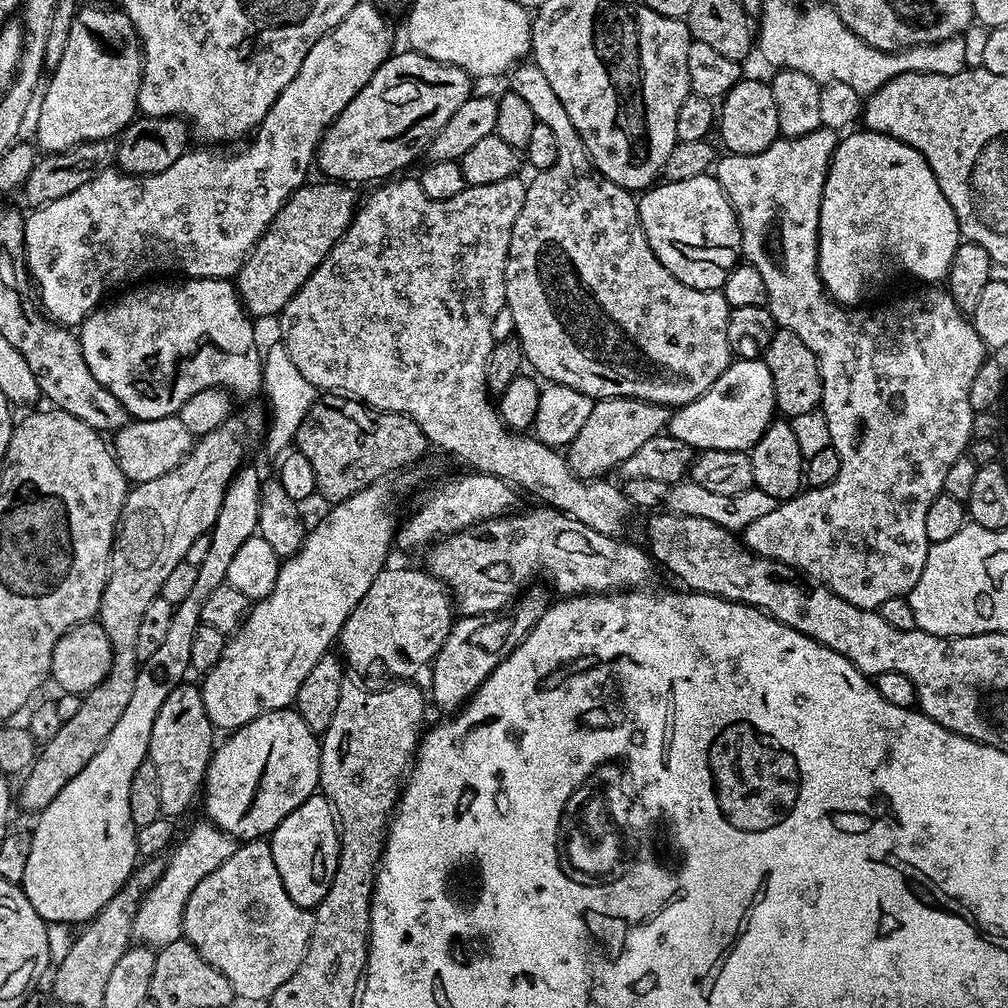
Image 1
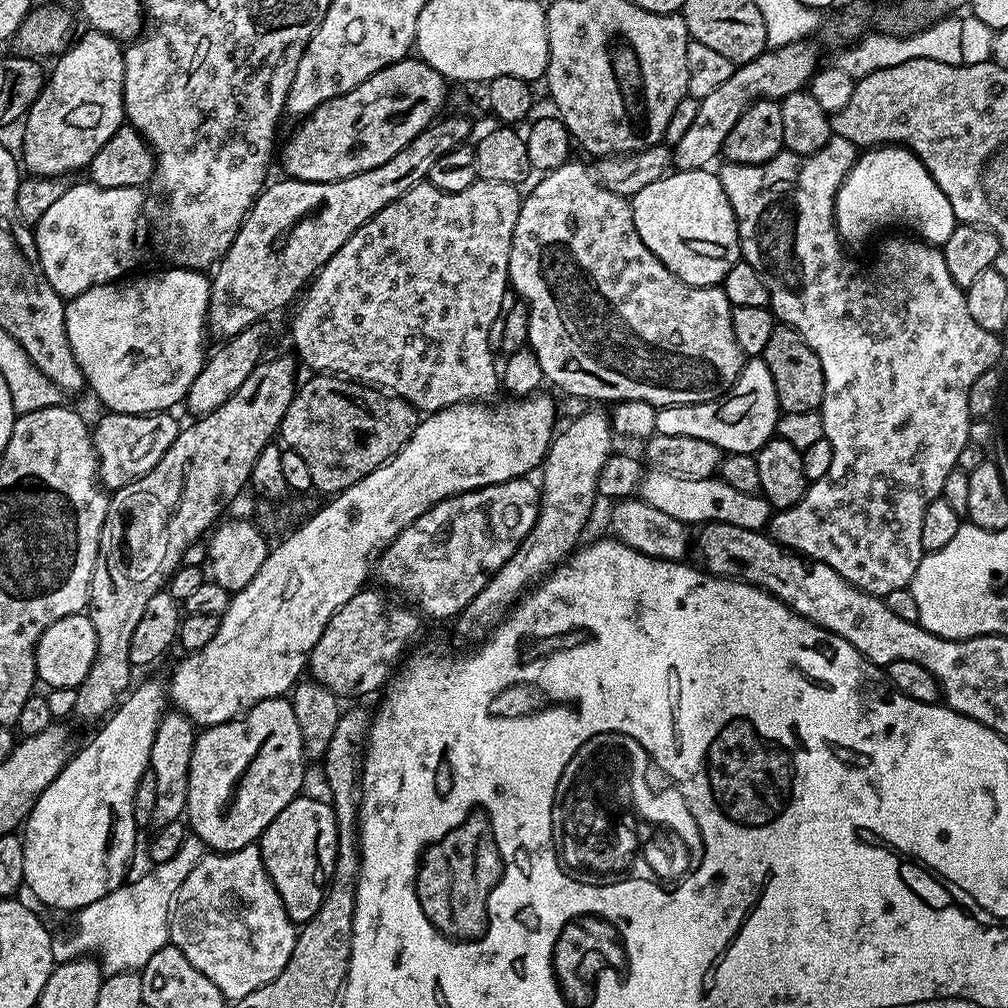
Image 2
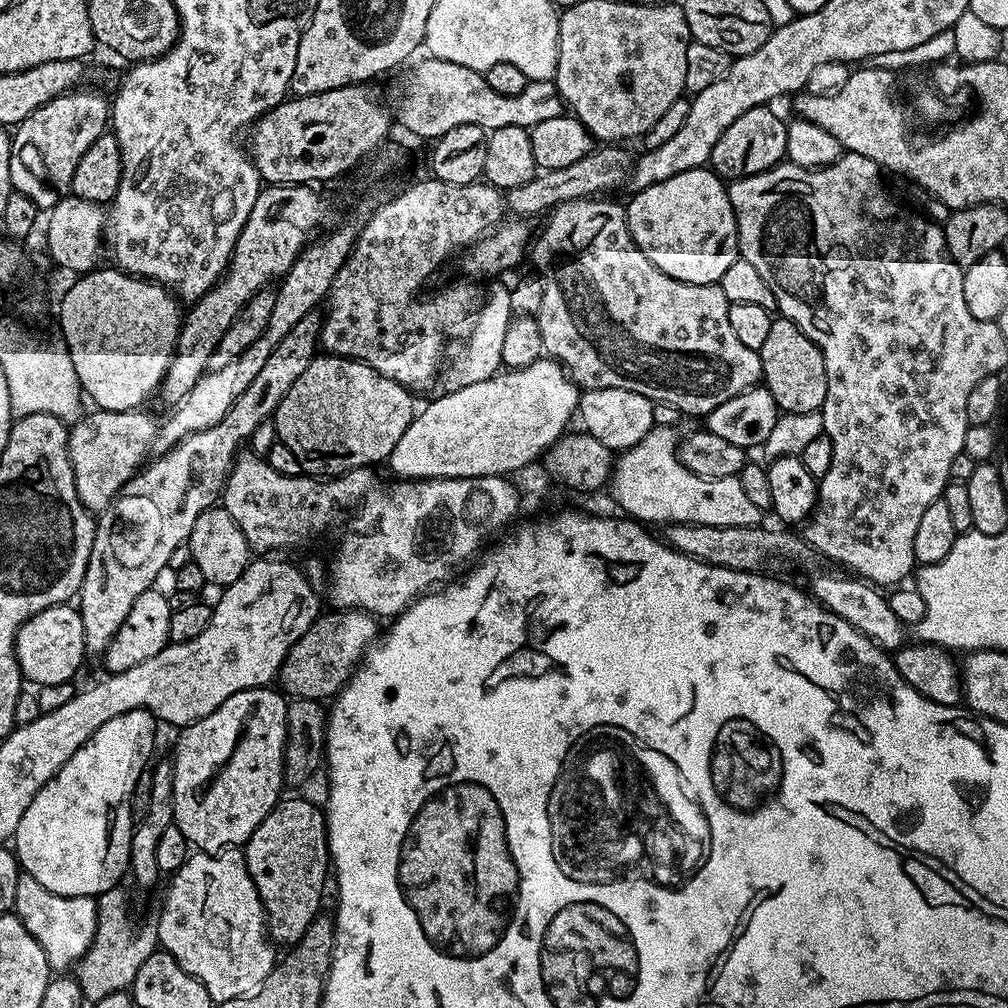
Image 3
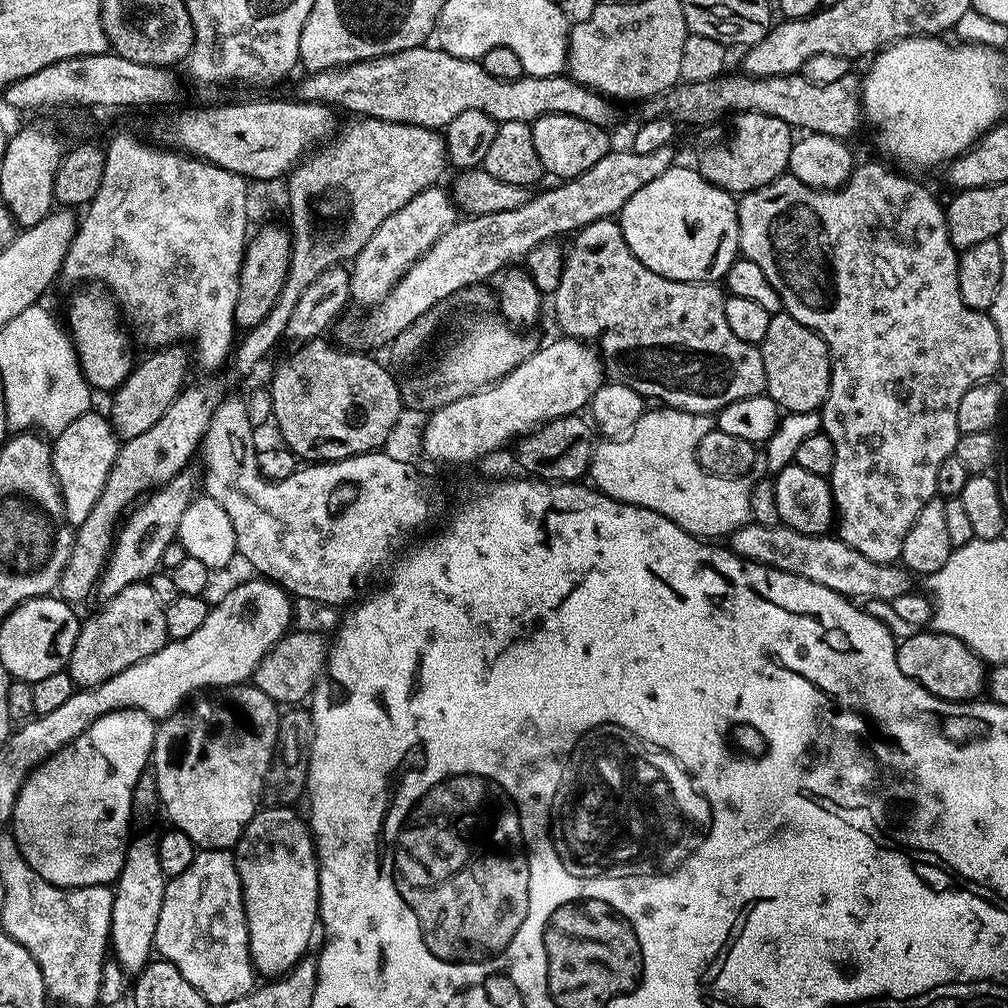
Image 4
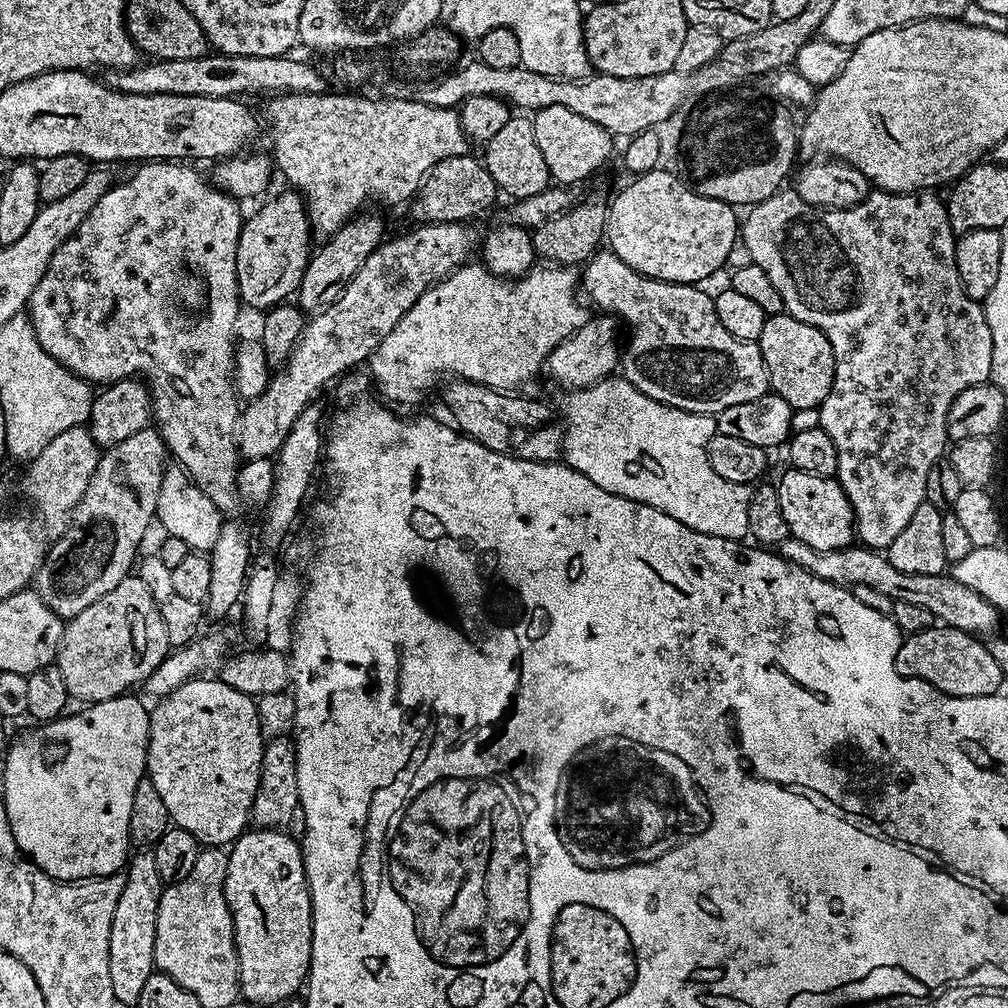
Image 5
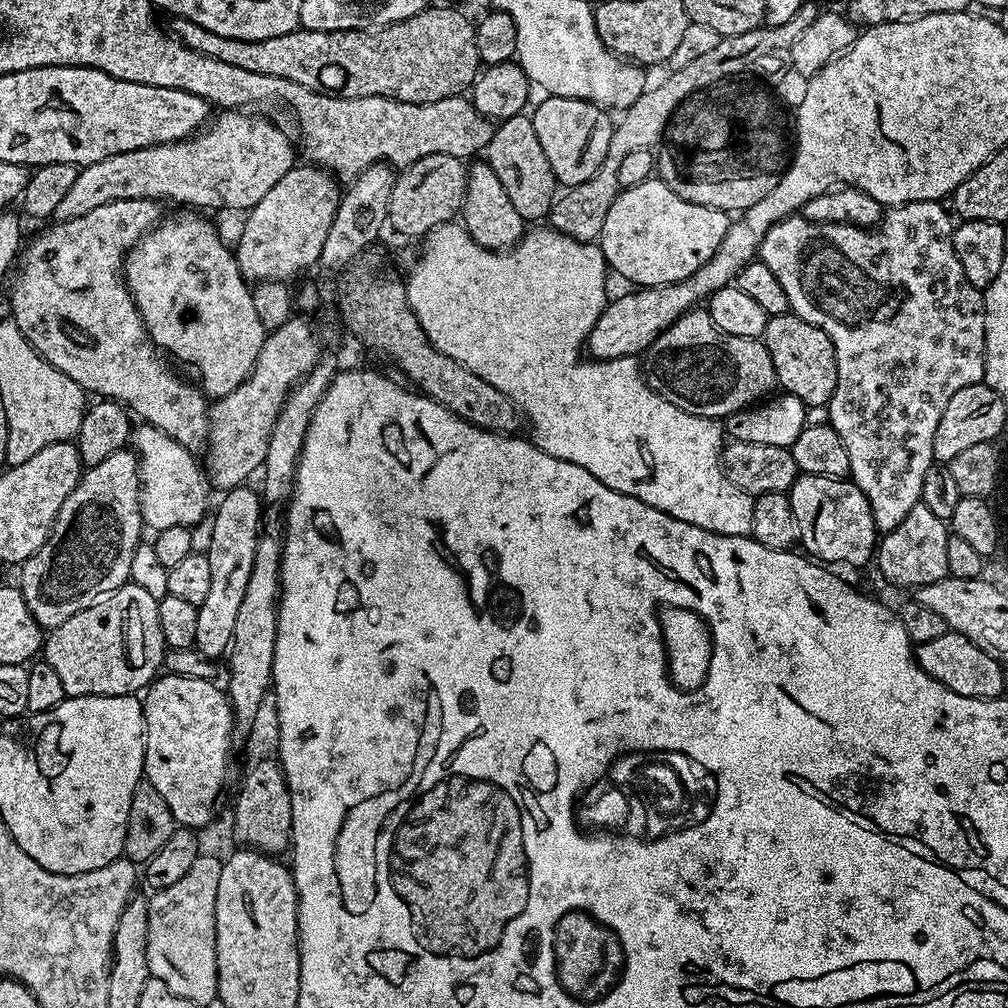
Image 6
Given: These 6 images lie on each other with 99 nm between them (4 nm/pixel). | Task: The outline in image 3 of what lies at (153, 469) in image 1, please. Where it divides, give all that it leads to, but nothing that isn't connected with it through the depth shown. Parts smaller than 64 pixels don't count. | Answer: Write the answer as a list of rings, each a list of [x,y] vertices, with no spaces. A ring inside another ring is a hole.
[[[144,410],[90,412],[81,415],[71,425],[68,434],[68,457],[74,470],[78,498],[88,507],[89,512],[99,514],[110,507],[126,481],[131,480],[149,459],[152,443],[156,441],[158,420],[147,416]]]

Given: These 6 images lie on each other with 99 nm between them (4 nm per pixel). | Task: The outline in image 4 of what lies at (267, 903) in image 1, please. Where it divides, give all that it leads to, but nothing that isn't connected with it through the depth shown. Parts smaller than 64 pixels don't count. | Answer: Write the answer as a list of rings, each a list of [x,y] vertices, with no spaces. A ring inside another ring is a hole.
[[[206,848],[197,851],[194,862],[190,862],[189,868],[182,874],[171,877],[165,883],[164,897],[162,898],[162,911],[158,914],[158,930],[154,930],[154,942],[156,943],[155,951],[159,959],[169,960],[174,966],[178,966],[182,978],[202,994],[202,998],[209,1006],[223,1006],[226,1002],[234,1002],[242,998],[246,993],[252,991],[258,984],[258,973],[252,967],[250,958],[250,946],[248,945],[248,927],[246,926],[246,914],[244,913],[244,899],[242,898],[242,886],[240,885],[240,875],[236,869],[236,857],[229,849],[226,848]]]

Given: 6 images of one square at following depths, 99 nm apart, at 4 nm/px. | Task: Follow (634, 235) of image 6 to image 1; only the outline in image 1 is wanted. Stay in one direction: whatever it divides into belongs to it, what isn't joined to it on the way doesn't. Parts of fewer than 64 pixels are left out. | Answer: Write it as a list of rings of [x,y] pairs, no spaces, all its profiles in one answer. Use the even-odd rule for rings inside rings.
[[[715,175],[657,183],[639,197],[638,203],[640,225],[658,262],[686,286],[723,289],[726,278],[741,259],[742,249],[736,211]]]

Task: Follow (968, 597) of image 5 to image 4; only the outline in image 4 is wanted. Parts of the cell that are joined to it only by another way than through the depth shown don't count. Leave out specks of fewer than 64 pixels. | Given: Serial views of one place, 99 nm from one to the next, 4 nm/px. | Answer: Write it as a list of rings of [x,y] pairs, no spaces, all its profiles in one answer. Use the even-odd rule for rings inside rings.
[[[749,522],[738,530],[734,530],[732,535],[727,537],[726,544],[744,560],[754,564],[765,564],[771,568],[782,570],[786,574],[794,574],[798,578],[806,578],[818,586],[826,586],[826,590],[834,590],[840,596],[855,598],[857,601],[884,600],[884,602],[890,602],[894,598],[898,598],[898,594],[906,594],[913,591],[914,588],[914,584],[912,584],[913,573],[909,572],[907,568],[899,563],[873,562],[870,558],[866,558],[866,554],[858,554],[858,550],[854,550],[849,544],[842,542],[839,535],[836,534],[815,536],[814,534],[802,534],[782,523],[774,526],[762,526],[755,522]]]

